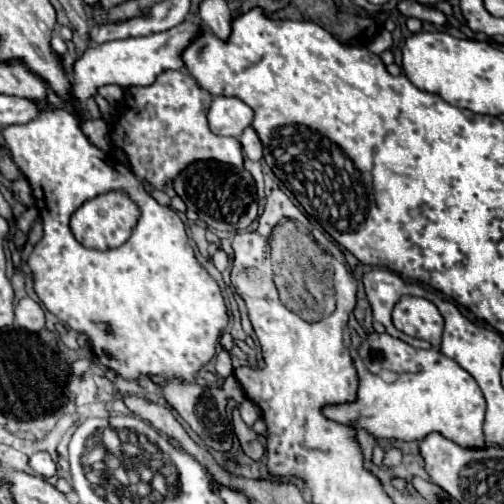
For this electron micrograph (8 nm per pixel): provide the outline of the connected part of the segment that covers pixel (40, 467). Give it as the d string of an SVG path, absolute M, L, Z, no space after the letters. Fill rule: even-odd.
M34 453L34 455L30 455L28 465L32 467L32 471L34 471L36 475L42 475L42 477L46 477L46 479L56 475L56 463L50 459L48 453Z

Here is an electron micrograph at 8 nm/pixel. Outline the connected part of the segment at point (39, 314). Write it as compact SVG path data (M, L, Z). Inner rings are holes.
M24 297L18 301L18 305L14 307L14 315L16 315L18 325L28 331L42 331L44 329L44 311L30 297Z

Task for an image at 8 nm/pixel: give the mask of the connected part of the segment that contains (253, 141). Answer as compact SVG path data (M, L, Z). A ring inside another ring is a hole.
M248 127L242 133L240 143L242 143L242 149L244 149L244 153L246 153L248 159L252 159L252 161L260 161L262 159L264 147L262 147L262 141L260 141L260 137L256 135L256 131L252 127Z

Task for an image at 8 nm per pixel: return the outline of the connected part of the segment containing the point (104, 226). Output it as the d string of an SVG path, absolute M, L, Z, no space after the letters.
M114 191L114 193L104 193L102 197L86 201L86 205L82 205L72 215L70 229L82 245L86 245L90 249L106 251L106 249L114 249L114 247L126 243L136 221L138 221L138 207L134 205L134 201L130 201L124 193Z

